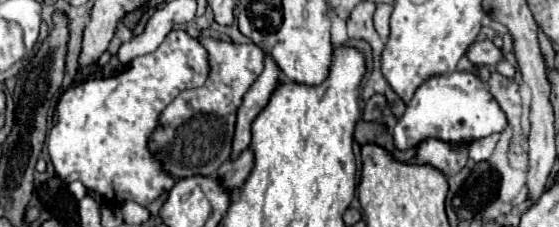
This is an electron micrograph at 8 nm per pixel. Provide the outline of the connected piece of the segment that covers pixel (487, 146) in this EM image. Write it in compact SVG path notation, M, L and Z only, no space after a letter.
M499 133L489 135L489 137L485 137L485 139L473 141L473 143L469 145L469 157L471 157L471 161L473 161L473 163L481 163L481 161L489 159L489 155L493 153L497 141L499 141Z

